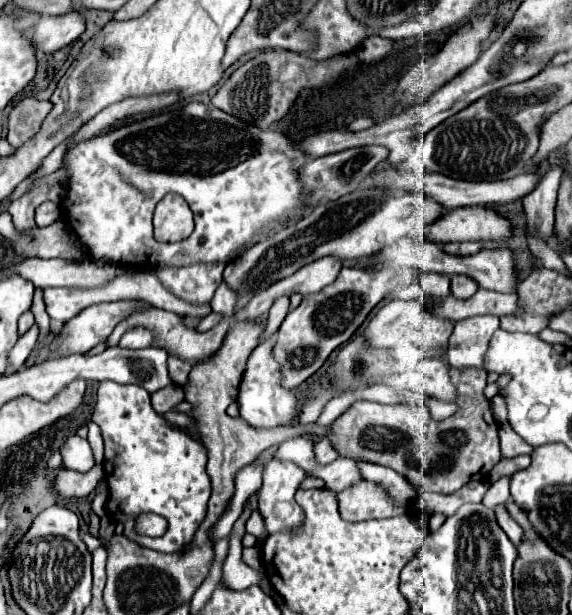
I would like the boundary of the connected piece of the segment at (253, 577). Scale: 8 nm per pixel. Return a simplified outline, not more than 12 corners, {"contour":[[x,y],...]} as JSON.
{"contour":[[242,512],[230,538],[222,580],[228,588],[242,590],[260,582],[260,572],[242,562],[244,522]]}

